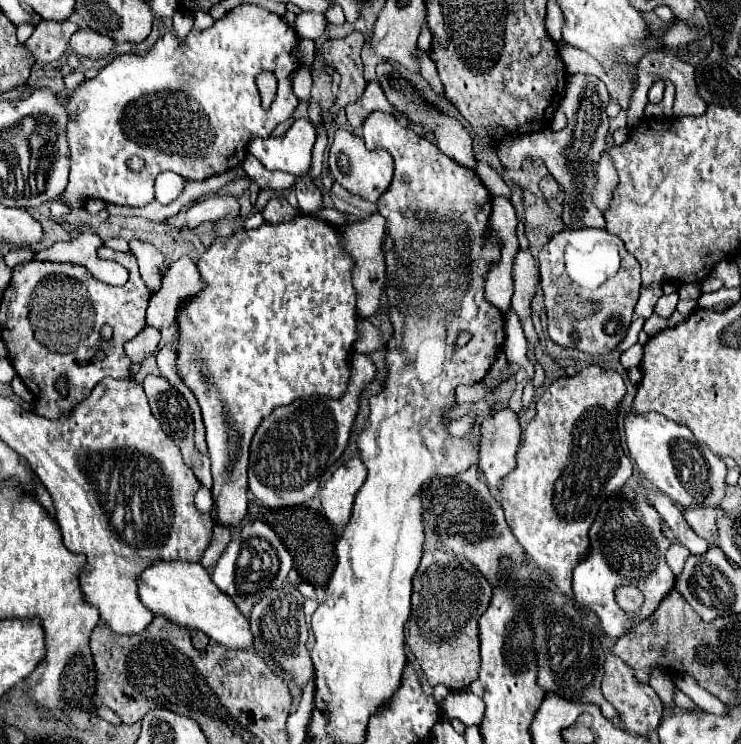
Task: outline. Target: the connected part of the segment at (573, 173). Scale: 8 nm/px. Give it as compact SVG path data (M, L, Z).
M574 75L568 79L566 93L562 99L562 111L568 117L568 125L562 131L546 129L542 133L532 133L530 137L514 137L512 141L502 141L498 145L496 155L508 169L522 169L526 159L542 159L550 175L558 181L564 191L562 203L562 221L566 229L584 229L596 227L604 229L604 215L594 205L592 193L596 187L594 165L598 165L602 151L606 149L608 135L608 115L606 105L610 97L606 85L594 75Z

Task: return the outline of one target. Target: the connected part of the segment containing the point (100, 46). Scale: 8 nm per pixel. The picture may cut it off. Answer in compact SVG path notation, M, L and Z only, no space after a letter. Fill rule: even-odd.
M80 29L72 35L70 39L70 47L78 57L86 57L86 59L102 59L106 57L112 47L114 41L106 35L94 33L92 29Z

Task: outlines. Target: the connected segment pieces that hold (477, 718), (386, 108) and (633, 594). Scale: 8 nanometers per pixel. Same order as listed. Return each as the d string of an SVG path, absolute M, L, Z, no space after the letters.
M462 691L462 693L450 693L444 701L444 715L448 719L456 717L460 719L466 727L470 725L480 725L484 719L484 701L476 697L472 691Z
M370 81L362 93L362 99L360 99L362 107L370 113L370 111L382 111L382 113L396 113L394 107L386 101L380 85L376 81Z
M626 585L626 587L618 587L616 589L616 603L628 613L628 615L636 615L638 609L644 603L642 593L638 593L638 589L634 585Z

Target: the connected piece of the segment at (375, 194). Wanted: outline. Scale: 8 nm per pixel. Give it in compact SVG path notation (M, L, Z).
M338 129L334 143L330 147L330 173L338 185L342 185L346 191L368 199L368 201L378 201L378 197L388 189L392 183L394 175L394 163L392 155L388 151L368 151L362 137L352 135L350 131Z

